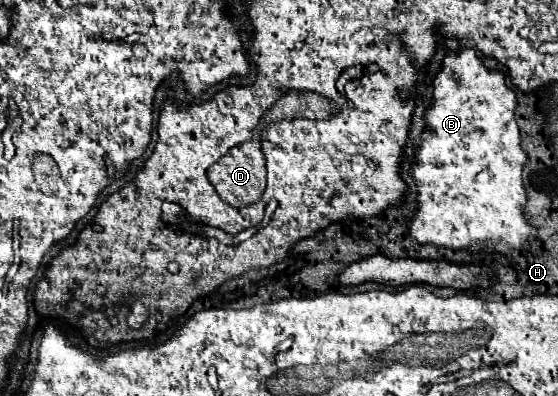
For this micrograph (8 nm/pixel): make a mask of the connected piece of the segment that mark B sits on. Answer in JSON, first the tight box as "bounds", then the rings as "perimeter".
{"bounds":[408,49,538,249],"perimeter":[[[464,49],[460,53],[448,53],[446,55],[442,71],[434,79],[434,103],[432,103],[432,107],[424,115],[428,127],[422,133],[422,147],[418,149],[416,163],[412,165],[414,181],[416,181],[416,187],[418,187],[418,201],[420,201],[420,205],[418,205],[418,211],[414,215],[414,221],[408,223],[408,229],[410,229],[410,235],[418,243],[436,243],[436,245],[448,247],[448,249],[464,249],[472,241],[488,241],[488,239],[490,241],[504,241],[504,243],[508,243],[512,247],[522,247],[526,243],[536,243],[538,241],[536,229],[526,221],[524,211],[522,211],[522,205],[526,203],[526,191],[524,191],[524,185],[522,185],[522,167],[528,161],[528,157],[526,157],[526,153],[520,147],[520,129],[518,129],[518,125],[514,121],[514,109],[516,109],[516,95],[514,95],[514,91],[510,91],[506,87],[504,75],[498,73],[498,71],[488,71],[484,67],[484,63],[480,61],[480,57],[476,55],[476,51]]]}

